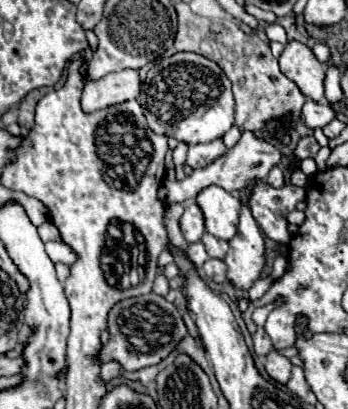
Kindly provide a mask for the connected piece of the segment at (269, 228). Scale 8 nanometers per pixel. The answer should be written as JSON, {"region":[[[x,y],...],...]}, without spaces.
{"region":[[[257,181],[257,185],[251,191],[249,207],[257,225],[267,237],[275,241],[287,241],[291,235],[287,231],[285,217],[303,199],[305,189],[301,187],[285,185],[281,189],[273,189],[265,181]]]}

